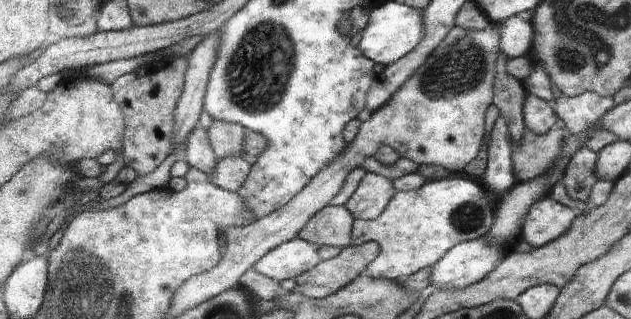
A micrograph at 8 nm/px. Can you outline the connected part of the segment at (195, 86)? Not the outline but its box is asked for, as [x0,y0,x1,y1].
[176,32,222,143]

